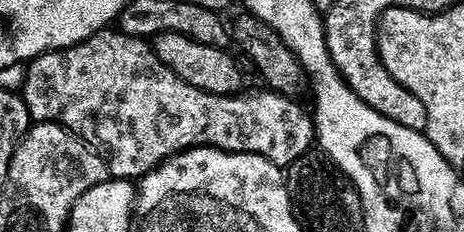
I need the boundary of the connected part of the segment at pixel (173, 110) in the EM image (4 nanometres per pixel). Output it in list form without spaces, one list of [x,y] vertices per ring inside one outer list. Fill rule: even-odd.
[[[114,28],[94,34],[78,46],[41,54],[29,63],[27,70],[30,71],[26,74],[26,87],[21,87],[20,93],[26,99],[31,119],[35,123],[56,122],[65,126],[106,161],[111,175],[118,180],[141,180],[177,154],[199,148],[228,150],[232,154],[255,154],[272,164],[290,168],[307,157],[313,151],[310,149],[316,146],[311,111],[285,98],[282,95],[285,93],[246,92],[241,96],[225,98],[200,92],[200,88],[192,88],[192,84],[180,80],[172,68],[165,66],[149,41],[133,38]]]

